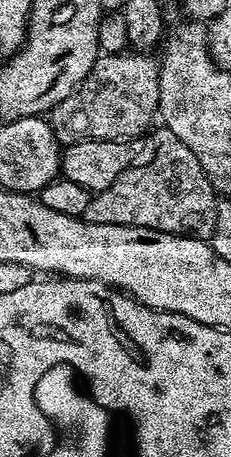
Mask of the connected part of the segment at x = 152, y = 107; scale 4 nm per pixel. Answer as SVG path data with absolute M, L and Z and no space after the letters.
M101 54L96 57L94 66L86 78L67 96L58 106L54 106L50 113L50 123L57 140L67 146L77 140L122 140L131 141L131 136L140 136L153 127L152 116L157 115L158 78L160 65L155 59L147 60L144 56L128 56L129 54Z

